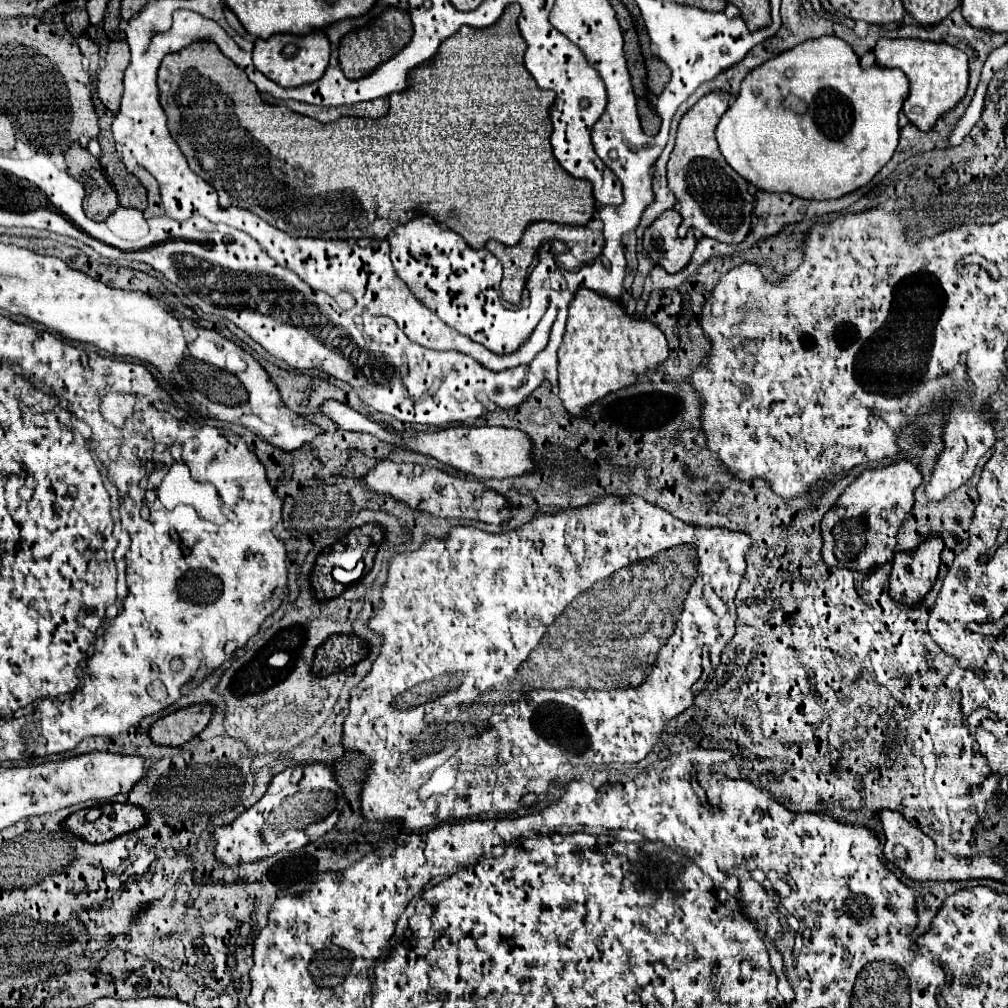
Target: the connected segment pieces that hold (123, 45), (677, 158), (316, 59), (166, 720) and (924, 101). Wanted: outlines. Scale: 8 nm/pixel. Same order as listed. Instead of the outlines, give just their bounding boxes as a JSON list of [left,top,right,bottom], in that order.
[[98,39,130,111],[668,91,752,243],[252,29,330,87],[148,703,212,747],[874,39,968,131]]

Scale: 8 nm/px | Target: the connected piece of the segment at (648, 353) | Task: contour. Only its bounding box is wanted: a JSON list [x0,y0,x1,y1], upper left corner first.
[558,287,668,415]

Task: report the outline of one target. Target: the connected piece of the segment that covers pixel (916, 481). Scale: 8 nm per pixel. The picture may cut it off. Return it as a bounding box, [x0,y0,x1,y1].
[822,461,922,573]

